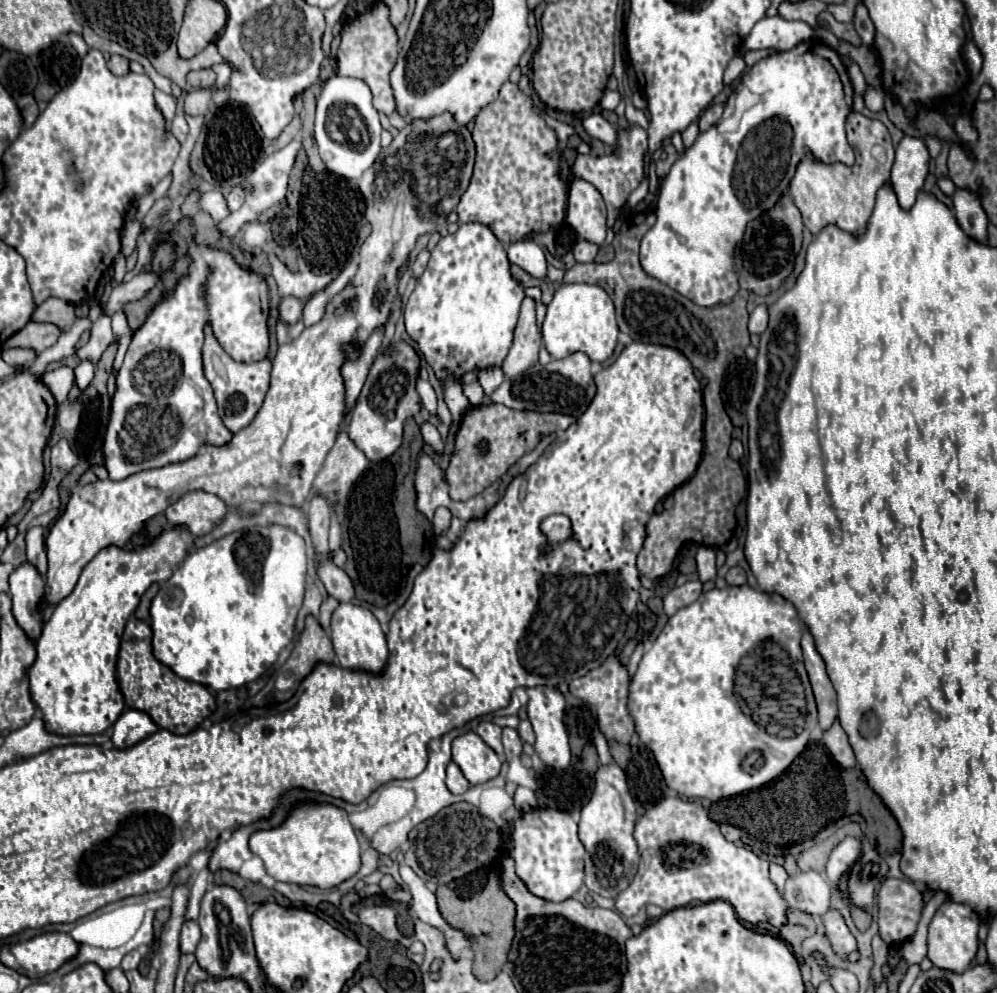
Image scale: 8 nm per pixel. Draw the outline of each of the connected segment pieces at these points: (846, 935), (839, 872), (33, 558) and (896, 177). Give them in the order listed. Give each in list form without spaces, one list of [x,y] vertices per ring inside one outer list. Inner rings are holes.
[[[830,909],[824,917],[822,917],[822,923],[826,927],[826,933],[832,941],[832,947],[836,953],[840,955],[846,955],[846,953],[852,953],[856,949],[856,939],[852,937],[852,933],[848,931],[842,915],[836,911],[836,909]]]
[[[846,837],[840,845],[834,847],[834,851],[830,853],[830,859],[828,859],[828,879],[832,883],[832,889],[834,889],[834,895],[840,895],[836,883],[838,879],[846,873],[846,869],[852,865],[852,861],[856,861],[856,857],[860,855],[860,841],[854,839],[854,837]]]
[[[32,527],[26,533],[26,557],[44,575],[46,571],[46,549],[44,549],[44,529]]]
[[[904,137],[896,147],[896,159],[890,175],[890,185],[904,211],[910,211],[928,175],[928,149],[922,139]]]

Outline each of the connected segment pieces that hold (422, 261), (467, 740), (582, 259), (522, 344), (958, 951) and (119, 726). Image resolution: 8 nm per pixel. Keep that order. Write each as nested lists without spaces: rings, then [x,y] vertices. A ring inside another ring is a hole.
[[[424,247],[424,249],[416,255],[416,259],[414,259],[414,263],[412,263],[412,277],[414,277],[414,279],[420,279],[420,275],[424,273],[424,269],[426,269],[426,265],[428,265],[428,259],[430,259],[430,251]]]
[[[464,733],[452,743],[452,759],[472,787],[498,777],[502,767],[498,755],[476,733]]]
[[[580,239],[580,241],[574,245],[574,259],[576,259],[578,263],[590,263],[590,261],[594,261],[596,253],[598,253],[598,247],[596,247],[594,243],[584,241],[584,239]]]
[[[524,297],[520,319],[514,331],[514,345],[502,363],[502,371],[506,373],[506,377],[516,377],[538,361],[542,337],[538,333],[534,309],[536,309],[536,301],[532,297]]]
[[[944,901],[928,927],[928,959],[938,969],[964,973],[972,965],[978,951],[978,929],[980,919],[974,911],[970,911],[966,905]]]
[[[128,709],[120,715],[120,719],[112,727],[112,743],[116,749],[128,749],[156,731],[158,731],[156,723],[146,713]]]

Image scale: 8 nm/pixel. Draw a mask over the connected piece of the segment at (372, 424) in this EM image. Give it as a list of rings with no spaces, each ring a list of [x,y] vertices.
[[[394,343],[394,349],[396,353],[392,357],[378,355],[378,359],[374,361],[348,423],[348,437],[370,461],[382,461],[400,447],[404,421],[420,407],[416,393],[420,357],[406,343]]]

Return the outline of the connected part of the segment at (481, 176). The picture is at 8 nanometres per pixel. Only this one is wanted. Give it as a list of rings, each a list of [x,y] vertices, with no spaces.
[[[506,81],[500,89],[498,99],[478,113],[472,125],[472,139],[476,145],[476,161],[470,185],[462,193],[460,203],[456,207],[460,223],[470,223],[470,221],[482,223],[490,227],[492,233],[502,243],[516,243],[532,231],[542,233],[564,221],[566,191],[562,179],[558,177],[560,165],[558,165],[556,133],[546,125],[544,119],[538,117],[538,113],[532,111],[532,99],[524,95],[518,89],[518,85]]]

